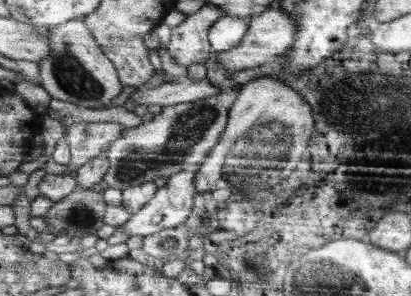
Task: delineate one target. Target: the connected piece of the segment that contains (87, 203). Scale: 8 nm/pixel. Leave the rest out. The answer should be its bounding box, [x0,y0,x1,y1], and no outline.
[47,186,107,243]

